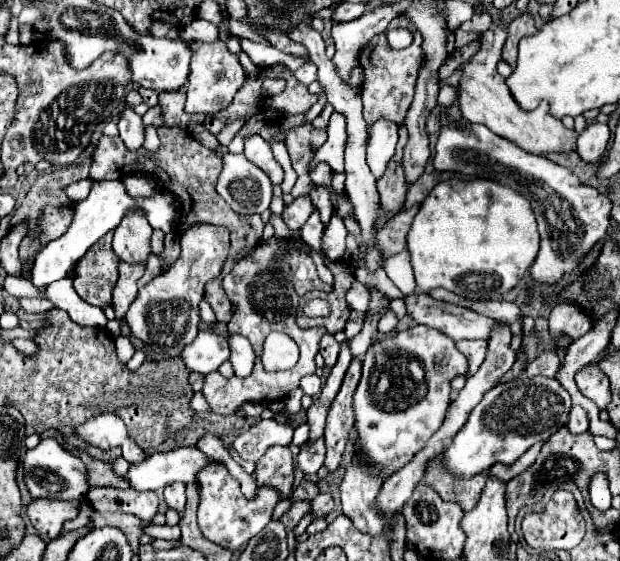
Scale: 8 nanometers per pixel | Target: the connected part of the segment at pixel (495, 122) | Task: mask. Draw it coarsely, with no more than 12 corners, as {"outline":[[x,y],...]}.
{"outline":[[504,26],[482,34],[464,64],[460,110],[548,156],[572,154],[578,132],[542,102],[526,112],[496,72]]}

